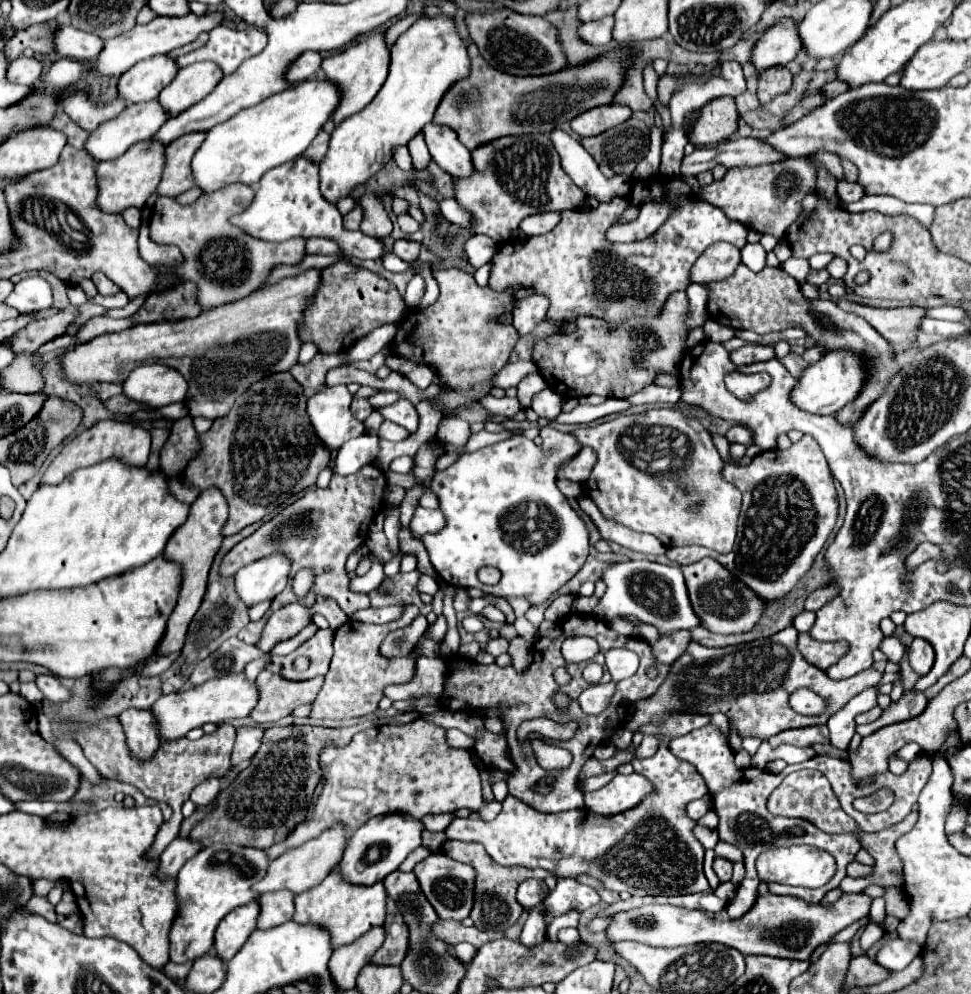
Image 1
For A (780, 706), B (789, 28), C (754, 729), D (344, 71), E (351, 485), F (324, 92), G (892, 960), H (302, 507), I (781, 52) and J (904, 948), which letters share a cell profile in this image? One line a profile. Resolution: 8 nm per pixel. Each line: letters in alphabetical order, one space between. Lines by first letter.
A C
B I
D
E H
F
G J

